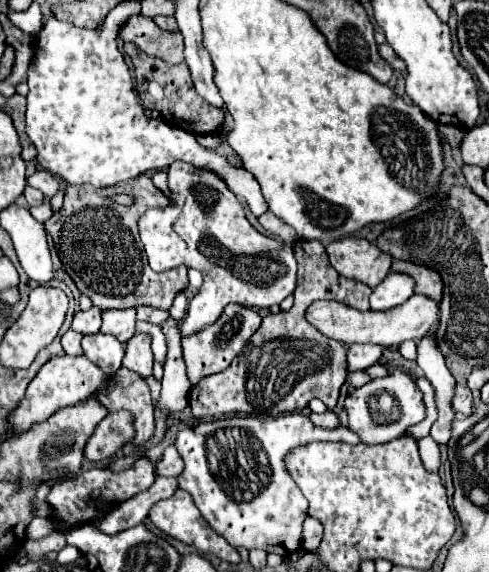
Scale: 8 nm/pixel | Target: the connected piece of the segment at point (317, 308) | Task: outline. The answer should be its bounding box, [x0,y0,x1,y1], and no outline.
[307,294,439,346]

